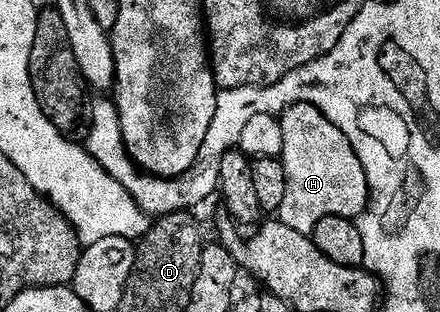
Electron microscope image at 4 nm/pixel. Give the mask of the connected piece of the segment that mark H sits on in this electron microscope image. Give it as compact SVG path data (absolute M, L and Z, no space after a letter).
M296 102L280 115L283 128L281 163L287 172L287 196L279 211L279 220L295 232L312 235L315 224L327 216L343 216L354 220L364 214L369 206L367 172L351 148L351 140L306 102Z

